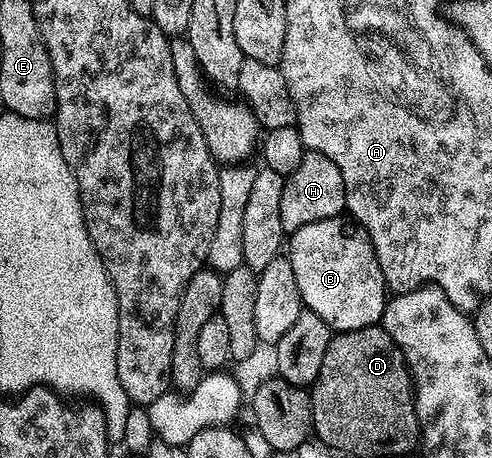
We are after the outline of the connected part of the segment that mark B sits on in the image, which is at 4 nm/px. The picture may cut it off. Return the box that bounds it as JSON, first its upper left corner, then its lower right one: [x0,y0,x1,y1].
[285,217,389,332]

